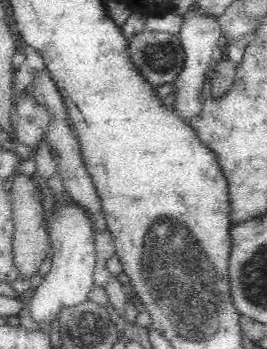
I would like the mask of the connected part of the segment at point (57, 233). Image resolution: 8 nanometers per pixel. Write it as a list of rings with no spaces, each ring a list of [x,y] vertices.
[[[73,203],[59,208],[57,214],[49,218],[49,236],[52,241],[53,258],[50,271],[44,276],[41,285],[36,288],[33,300],[28,306],[29,317],[41,330],[49,329],[52,323],[61,318],[65,308],[73,308],[89,301],[89,292],[94,285],[94,268],[96,267],[96,246],[91,221],[85,210]]]

